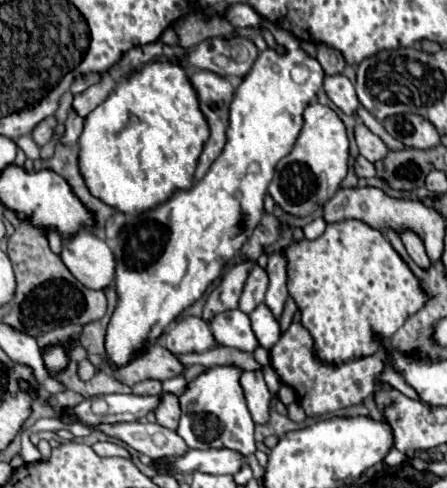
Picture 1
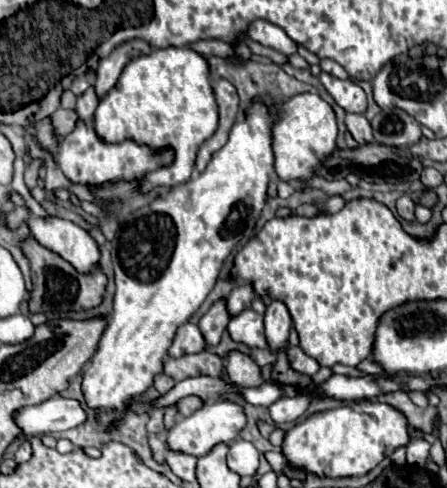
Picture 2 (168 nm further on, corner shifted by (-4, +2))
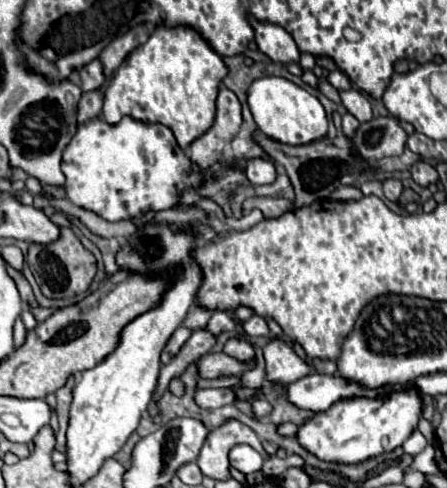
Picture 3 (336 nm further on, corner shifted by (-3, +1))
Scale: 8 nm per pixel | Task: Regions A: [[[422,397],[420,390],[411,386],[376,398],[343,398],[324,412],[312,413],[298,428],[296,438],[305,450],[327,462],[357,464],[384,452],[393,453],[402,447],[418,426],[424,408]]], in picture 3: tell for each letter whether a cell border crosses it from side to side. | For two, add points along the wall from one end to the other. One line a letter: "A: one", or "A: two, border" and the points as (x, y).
A: one

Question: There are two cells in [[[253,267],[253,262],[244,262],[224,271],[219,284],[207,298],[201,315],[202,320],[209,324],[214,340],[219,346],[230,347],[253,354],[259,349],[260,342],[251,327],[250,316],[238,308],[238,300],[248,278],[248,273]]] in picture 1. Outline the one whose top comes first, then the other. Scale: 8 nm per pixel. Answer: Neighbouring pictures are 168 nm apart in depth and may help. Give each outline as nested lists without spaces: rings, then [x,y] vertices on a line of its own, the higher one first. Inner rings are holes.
[[[244,262],[224,271],[219,284],[207,298],[201,315],[202,320],[209,324],[215,315],[238,308],[238,300],[248,278],[253,262]]]
[[[240,308],[215,315],[209,322],[214,340],[219,346],[230,347],[253,354],[260,342],[251,327],[250,316]]]

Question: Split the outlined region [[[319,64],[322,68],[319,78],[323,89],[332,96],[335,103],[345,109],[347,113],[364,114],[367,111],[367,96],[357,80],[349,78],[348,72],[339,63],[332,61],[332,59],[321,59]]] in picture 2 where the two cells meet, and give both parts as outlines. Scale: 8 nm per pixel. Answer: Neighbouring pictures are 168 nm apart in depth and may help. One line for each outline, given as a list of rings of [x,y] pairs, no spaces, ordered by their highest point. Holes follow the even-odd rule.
[[[321,59],[319,64],[322,71],[329,73],[333,77],[337,77],[337,79],[343,80],[344,78],[349,78],[348,72],[346,72],[339,63],[332,61],[332,59]]]
[[[321,71],[319,78],[323,89],[347,113],[364,114],[367,111],[367,96],[357,80],[337,79],[324,71]]]

